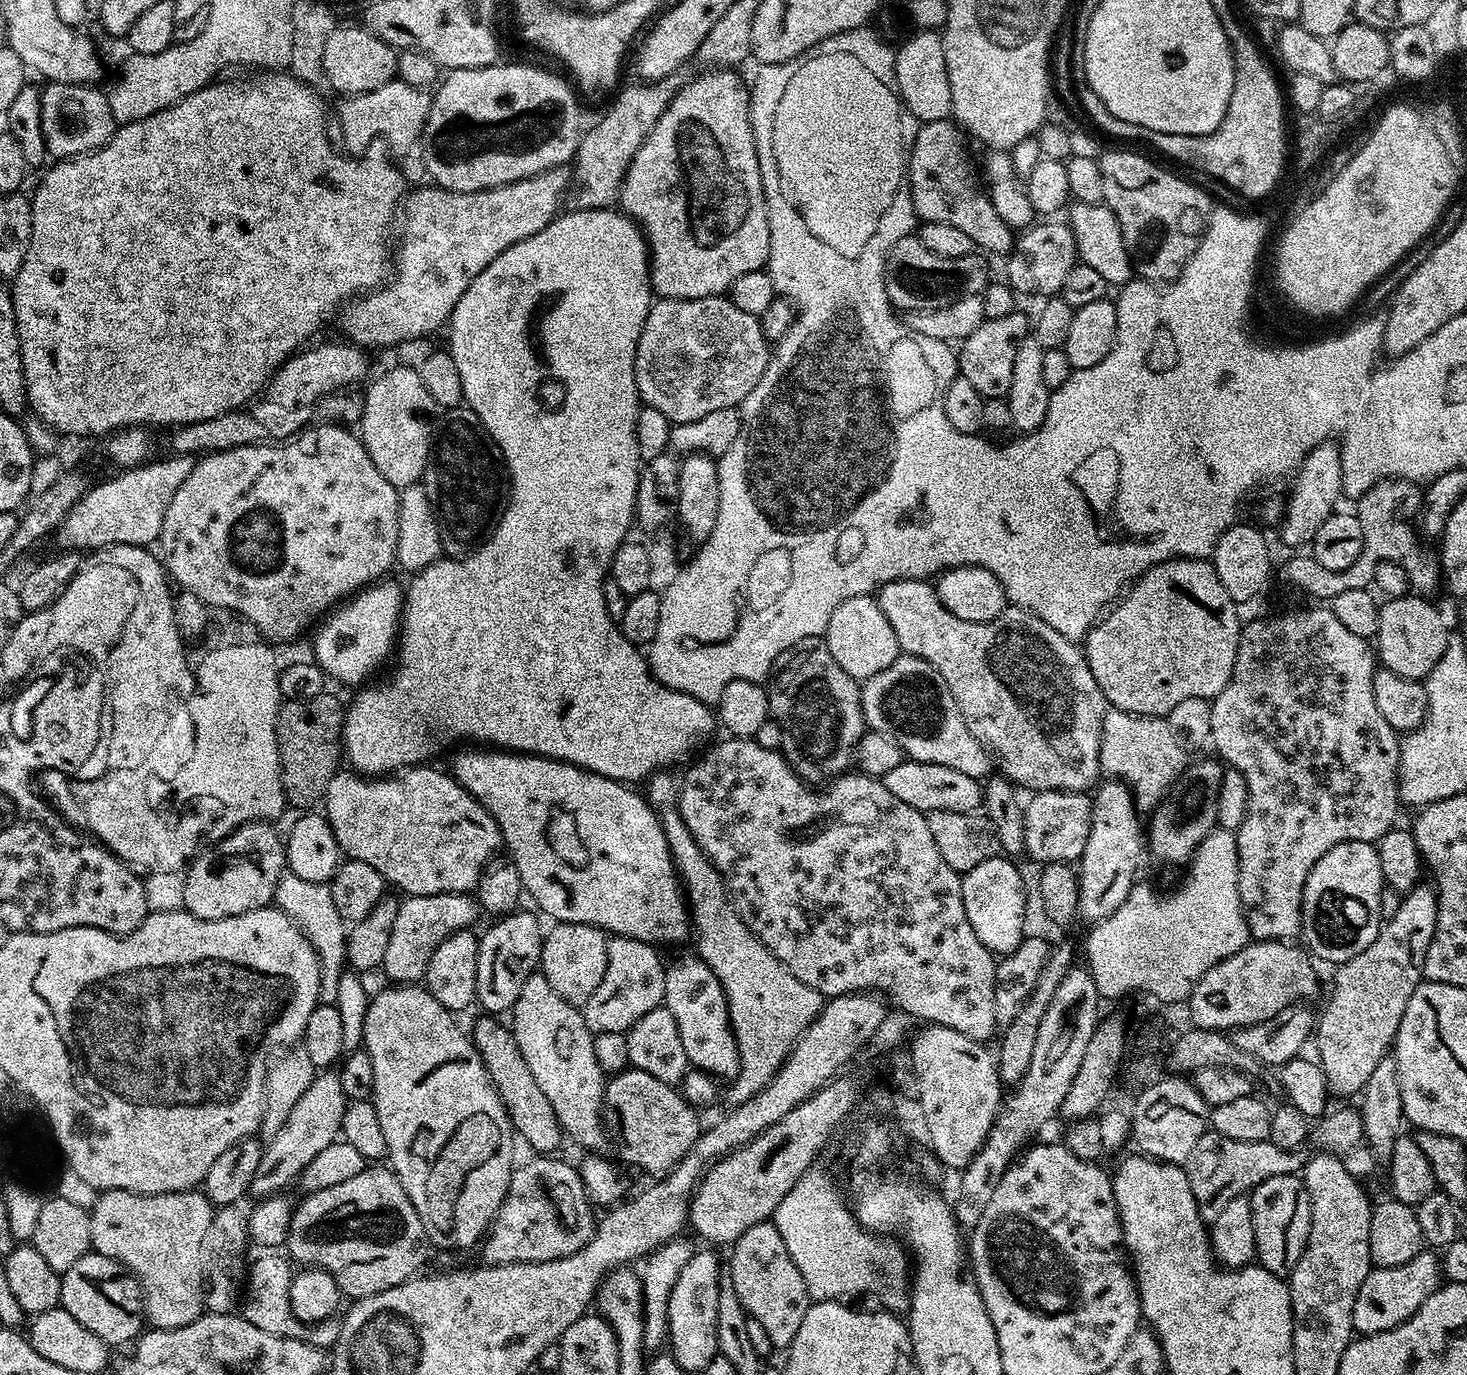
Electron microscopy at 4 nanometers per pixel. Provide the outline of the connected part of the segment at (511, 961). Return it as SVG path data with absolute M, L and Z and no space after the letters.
M523 910L509 912L493 924L496 925L485 936L479 937L476 999L479 1007L488 1011L485 1013L500 1014L496 1012L507 1013L512 1009L518 994L522 994L522 986L526 986L526 978L537 971L545 933L542 928L540 932L539 922Z

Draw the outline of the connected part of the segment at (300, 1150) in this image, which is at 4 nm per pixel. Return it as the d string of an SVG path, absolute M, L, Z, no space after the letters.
M324 1070L313 1075L306 1094L294 1102L294 1110L290 1110L290 1118L286 1118L282 1130L278 1130L278 1134L274 1134L274 1138L264 1144L262 1162L258 1162L251 1195L263 1198L283 1193L284 1187L291 1180L293 1183L306 1170L306 1166L310 1166L310 1162L314 1162L314 1158L326 1150L326 1146L337 1143L345 1103L339 1071Z

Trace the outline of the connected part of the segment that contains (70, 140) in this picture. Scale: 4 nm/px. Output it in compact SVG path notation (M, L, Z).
M51 82L45 83L43 85L40 102L42 104L42 138L46 142L48 147L48 155L52 158L71 158L73 156L86 156L89 152L94 152L96 149L102 147L102 145L108 143L108 140L111 138L112 133L116 131L118 125L114 114L110 110L110 102L108 101L108 92L102 90L99 92L99 87L89 86L86 84L54 84Z

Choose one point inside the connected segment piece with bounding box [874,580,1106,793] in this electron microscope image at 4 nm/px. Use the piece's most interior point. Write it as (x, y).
(1026, 692)

